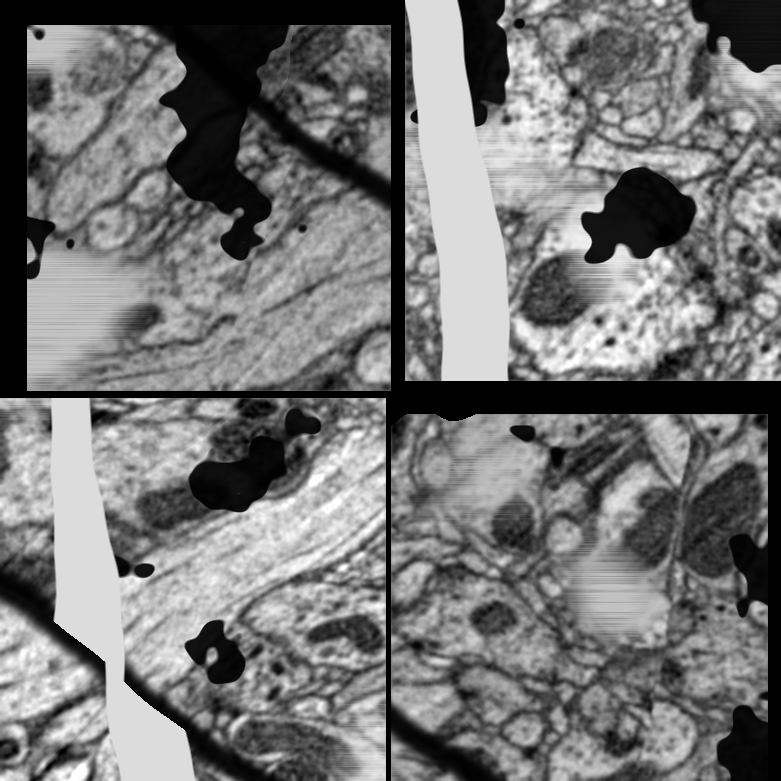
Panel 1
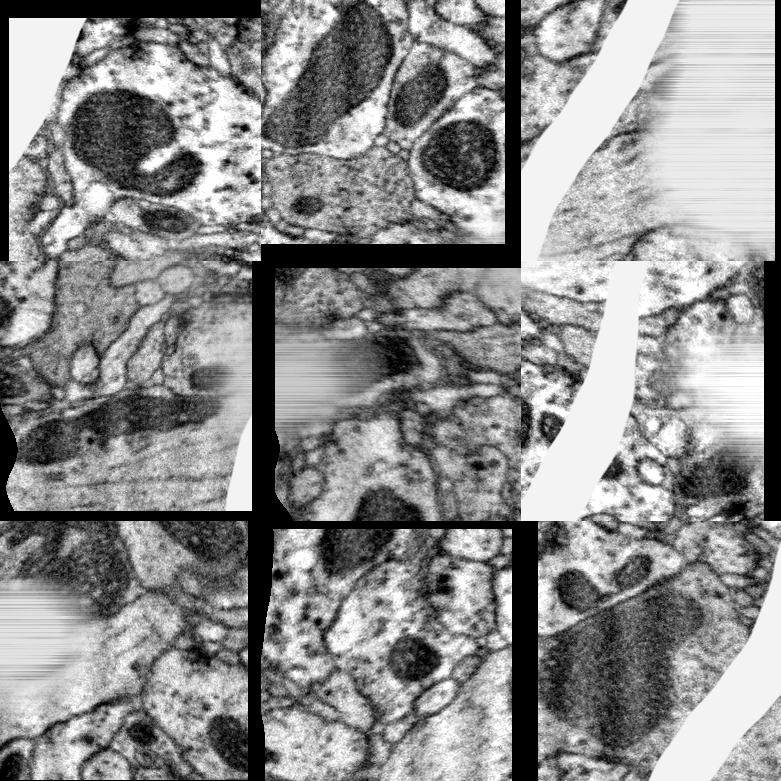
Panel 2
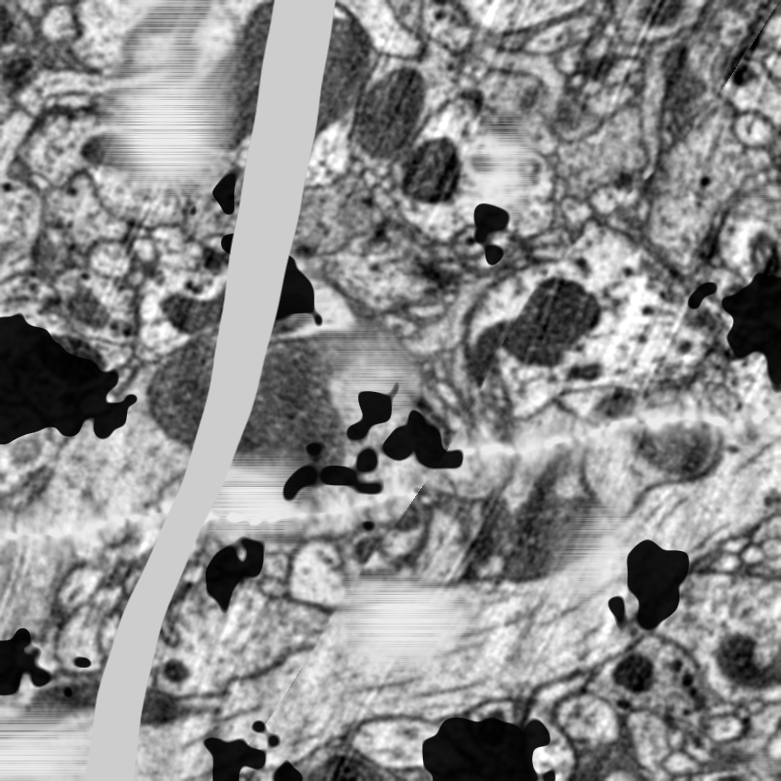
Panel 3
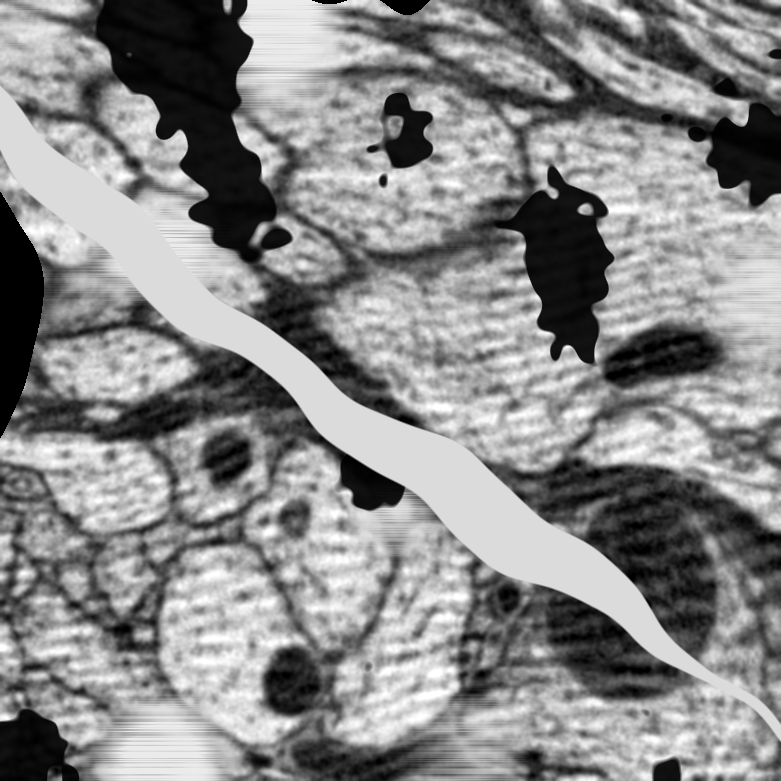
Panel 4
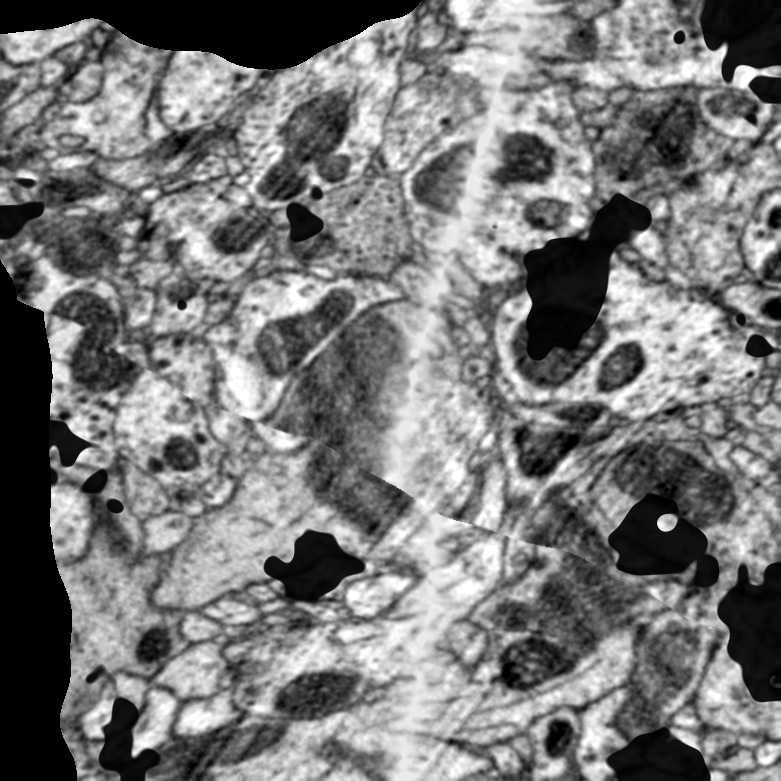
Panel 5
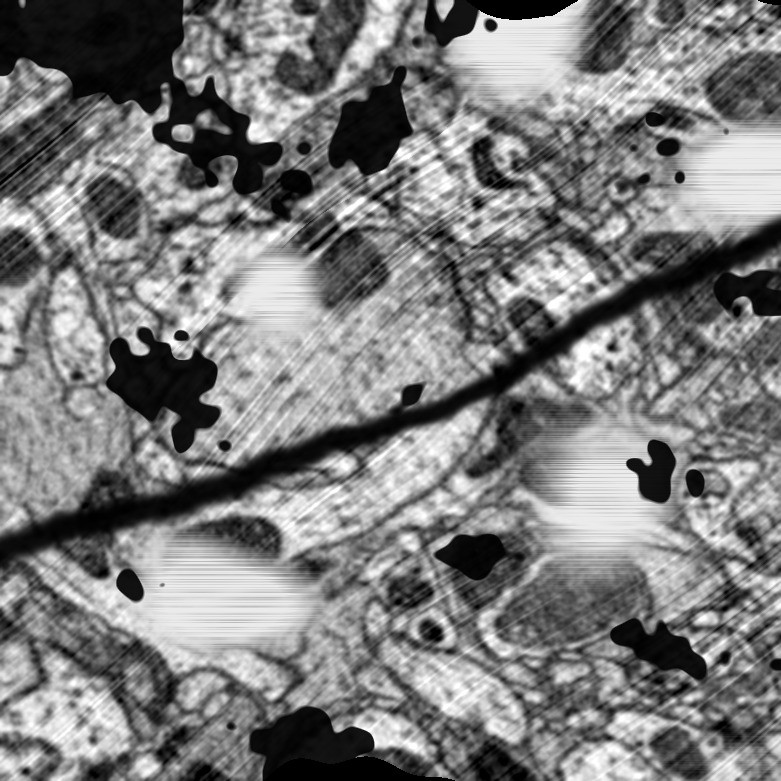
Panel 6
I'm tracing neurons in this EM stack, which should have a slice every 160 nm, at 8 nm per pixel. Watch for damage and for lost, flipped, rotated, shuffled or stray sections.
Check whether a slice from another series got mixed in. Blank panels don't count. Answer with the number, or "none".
4

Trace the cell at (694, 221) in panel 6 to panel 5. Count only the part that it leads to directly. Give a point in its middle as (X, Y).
(704, 241)

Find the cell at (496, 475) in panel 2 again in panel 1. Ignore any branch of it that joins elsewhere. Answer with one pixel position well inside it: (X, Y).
(496, 697)

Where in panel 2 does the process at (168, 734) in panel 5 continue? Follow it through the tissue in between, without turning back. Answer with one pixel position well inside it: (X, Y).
(113, 365)

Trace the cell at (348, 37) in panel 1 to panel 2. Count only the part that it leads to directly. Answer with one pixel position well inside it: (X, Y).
(674, 676)

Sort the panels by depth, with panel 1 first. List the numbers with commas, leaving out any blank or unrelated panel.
1, 3, 2, 5, 6

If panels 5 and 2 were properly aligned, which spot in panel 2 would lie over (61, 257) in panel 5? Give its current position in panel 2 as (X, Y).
(358, 436)

